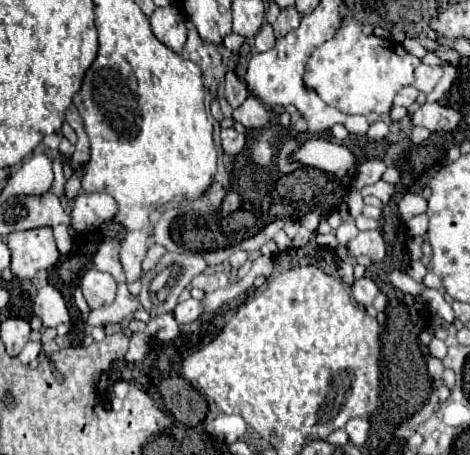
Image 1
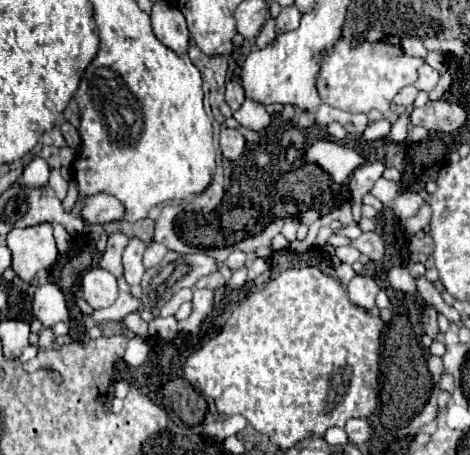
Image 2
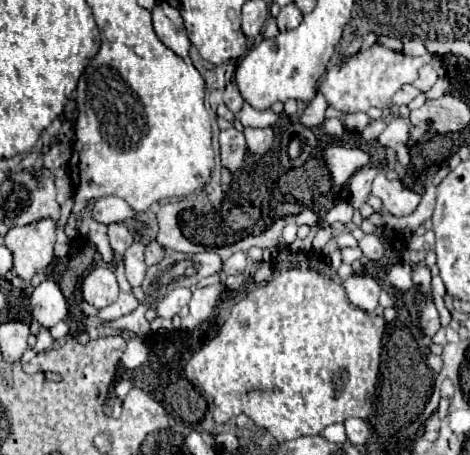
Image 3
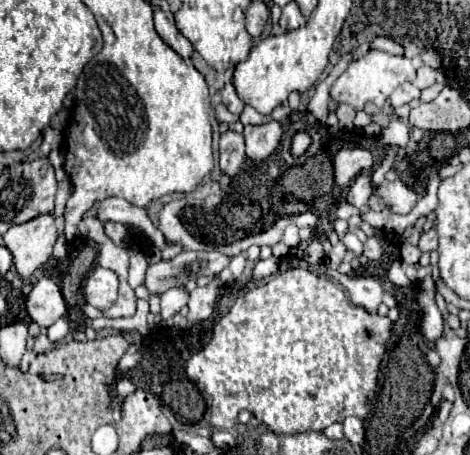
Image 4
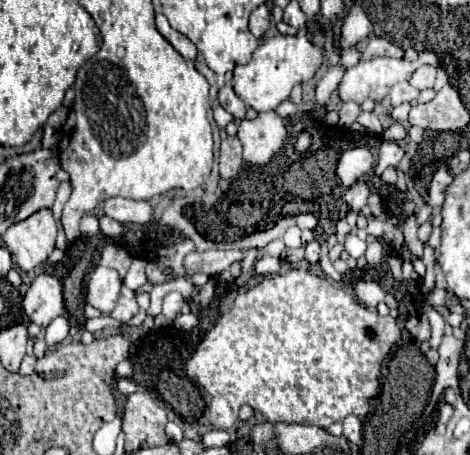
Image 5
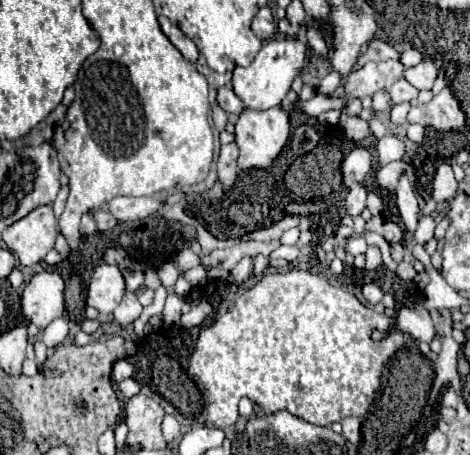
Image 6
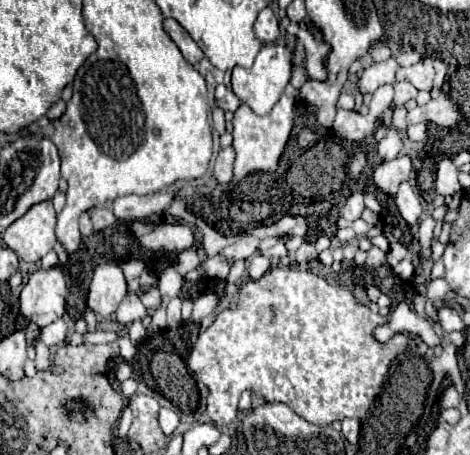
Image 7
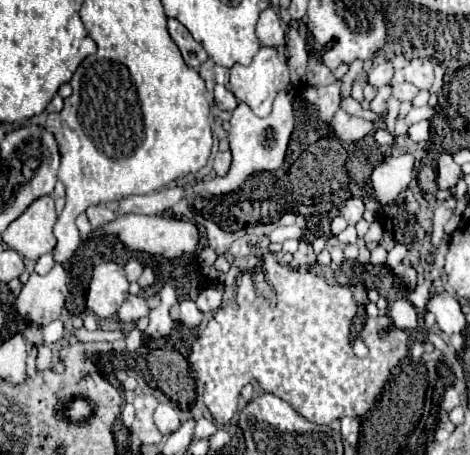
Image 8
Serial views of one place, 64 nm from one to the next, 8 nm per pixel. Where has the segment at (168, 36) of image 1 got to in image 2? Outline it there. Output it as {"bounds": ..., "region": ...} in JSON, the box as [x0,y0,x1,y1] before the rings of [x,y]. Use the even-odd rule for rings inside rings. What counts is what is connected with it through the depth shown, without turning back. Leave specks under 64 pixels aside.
{"bounds":[150,2,190,56],"region":[[[156,2],[150,18],[152,18],[152,30],[156,38],[164,46],[172,48],[178,56],[184,56],[190,42],[184,14],[166,2]]]}

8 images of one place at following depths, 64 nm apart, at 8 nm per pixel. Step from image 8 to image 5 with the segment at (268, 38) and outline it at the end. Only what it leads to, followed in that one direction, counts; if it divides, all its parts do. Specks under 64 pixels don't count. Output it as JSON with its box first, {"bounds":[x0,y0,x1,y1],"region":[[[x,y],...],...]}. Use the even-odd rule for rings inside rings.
{"bounds":[250,4,270,38],"region":[[[262,4],[258,6],[252,14],[250,14],[250,32],[256,36],[256,38],[264,38],[266,30],[270,28],[270,12],[268,8]]]}

